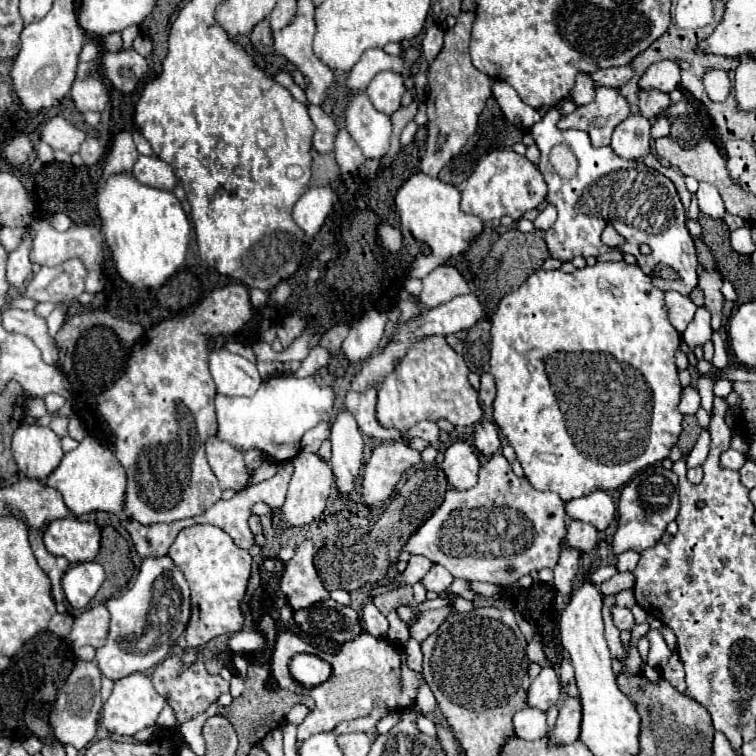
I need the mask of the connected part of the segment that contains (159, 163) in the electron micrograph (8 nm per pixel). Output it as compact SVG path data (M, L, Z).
M140 155L132 173L140 183L164 191L174 191L174 187L180 183L174 167L154 155Z

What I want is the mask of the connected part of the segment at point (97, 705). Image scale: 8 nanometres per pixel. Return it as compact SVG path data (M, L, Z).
M77 661L74 671L70 673L68 681L60 689L56 701L50 705L48 721L52 725L54 737L62 745L74 745L76 749L84 749L96 735L98 729L98 713L102 709L100 699L100 669L94 662Z

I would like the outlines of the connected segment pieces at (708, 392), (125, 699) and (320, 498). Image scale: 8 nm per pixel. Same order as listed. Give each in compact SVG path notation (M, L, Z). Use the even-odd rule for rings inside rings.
M700 377L698 379L698 393L700 393L700 397L702 397L702 407L710 413L712 411L712 399L714 399L714 395L712 395L712 383L714 383L716 379L706 379L706 377Z
M132 673L114 683L114 689L110 693L110 699L104 703L104 713L102 713L102 725L116 735L134 735L144 727L154 727L160 711L164 709L164 699L162 695L156 693L152 687L152 681L146 673Z
M300 451L294 459L294 473L290 479L290 487L288 487L288 495L286 501L282 505L284 511L284 519L288 525L292 527L302 527L312 523L316 517L322 515L326 501L330 497L330 489L332 489L332 473L330 473L330 463L324 461L318 453L308 453L308 451Z

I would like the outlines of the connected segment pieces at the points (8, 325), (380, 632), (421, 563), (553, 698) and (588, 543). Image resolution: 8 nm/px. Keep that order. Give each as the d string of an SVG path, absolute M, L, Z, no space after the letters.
M4 309L2 313L2 325L6 331L12 333L22 333L30 337L42 351L42 359L48 365L56 365L58 361L58 349L54 341L46 333L46 321L34 311L22 311L22 309Z
M368 603L362 611L364 627L374 635L374 637L384 637L388 631L388 619L376 609L374 603Z
M412 555L408 559L408 567L404 573L400 573L398 577L394 577L390 583L386 585L374 585L374 589L370 589L370 595L380 595L380 593L386 593L386 591L392 591L392 589L398 589L402 585L414 585L418 583L426 573L428 569L432 567L432 561L422 557L422 555Z
M548 665L532 681L532 685L528 689L528 705L546 711L548 707L558 703L560 691L562 691L562 685L560 685L558 671L552 665Z
M570 521L568 523L568 533L566 533L566 543L580 549L580 551L590 551L596 545L598 531L594 525L584 523L584 521Z

